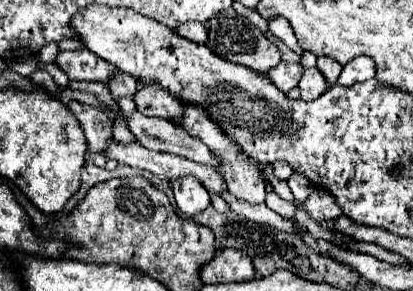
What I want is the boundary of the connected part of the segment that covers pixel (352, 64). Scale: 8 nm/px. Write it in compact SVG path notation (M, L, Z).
M359 55L343 67L343 71L337 79L337 85L349 87L353 83L363 83L373 77L375 77L375 61L371 61L371 57L367 57L367 55Z

